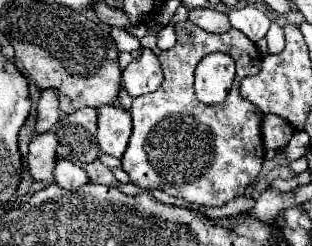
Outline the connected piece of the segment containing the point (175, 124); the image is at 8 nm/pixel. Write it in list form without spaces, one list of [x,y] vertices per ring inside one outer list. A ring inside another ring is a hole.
[[[186,20],[176,24],[176,36],[178,36],[176,46],[158,56],[164,72],[162,86],[152,94],[134,98],[132,102],[130,114],[134,120],[134,130],[130,136],[128,150],[122,156],[122,168],[124,172],[130,174],[132,184],[138,184],[142,188],[160,188],[166,194],[184,198],[188,202],[200,202],[204,206],[224,206],[244,194],[246,186],[260,174],[260,168],[264,162],[264,144],[262,144],[262,132],[260,132],[262,112],[252,102],[244,100],[238,92],[240,80],[256,74],[260,70],[264,56],[260,54],[256,44],[248,40],[248,36],[244,36],[240,30],[234,30],[234,28],[230,28],[224,34],[210,34]],[[212,52],[228,52],[236,62],[234,88],[230,90],[226,102],[220,106],[200,104],[194,94],[194,68],[204,56]]]

